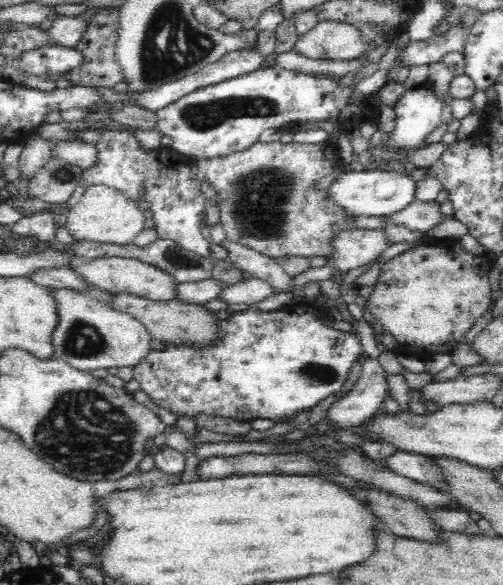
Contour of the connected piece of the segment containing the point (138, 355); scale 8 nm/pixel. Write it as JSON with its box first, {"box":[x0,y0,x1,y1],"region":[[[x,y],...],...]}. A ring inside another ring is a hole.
{"box":[47,288,149,372],"region":[[[47,288],[57,304],[57,326],[52,334],[52,356],[69,363],[73,370],[89,372],[99,368],[134,367],[149,354],[149,332],[136,318],[102,304],[94,295],[81,290]]]}

